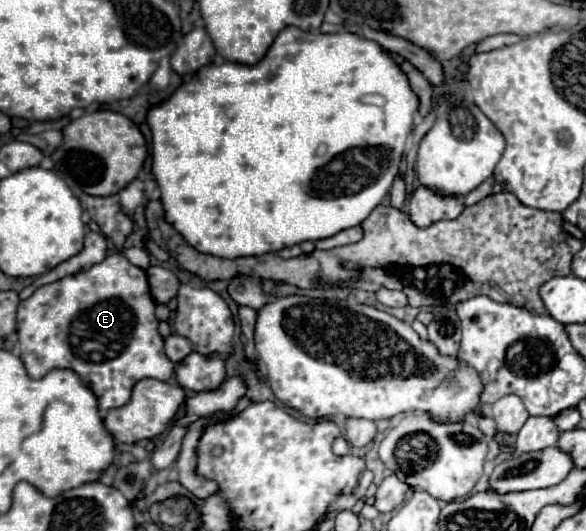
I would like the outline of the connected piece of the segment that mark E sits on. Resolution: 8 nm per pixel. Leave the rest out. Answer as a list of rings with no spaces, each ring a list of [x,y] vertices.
[[[122,253],[108,255],[102,263],[96,263],[88,271],[68,275],[56,283],[42,285],[32,297],[18,305],[18,343],[20,357],[32,379],[42,379],[56,367],[74,369],[96,393],[100,409],[122,407],[132,387],[146,377],[168,381],[174,375],[174,363],[164,353],[164,339],[158,333],[158,319],[154,315],[154,301],[146,273],[132,265]]]

